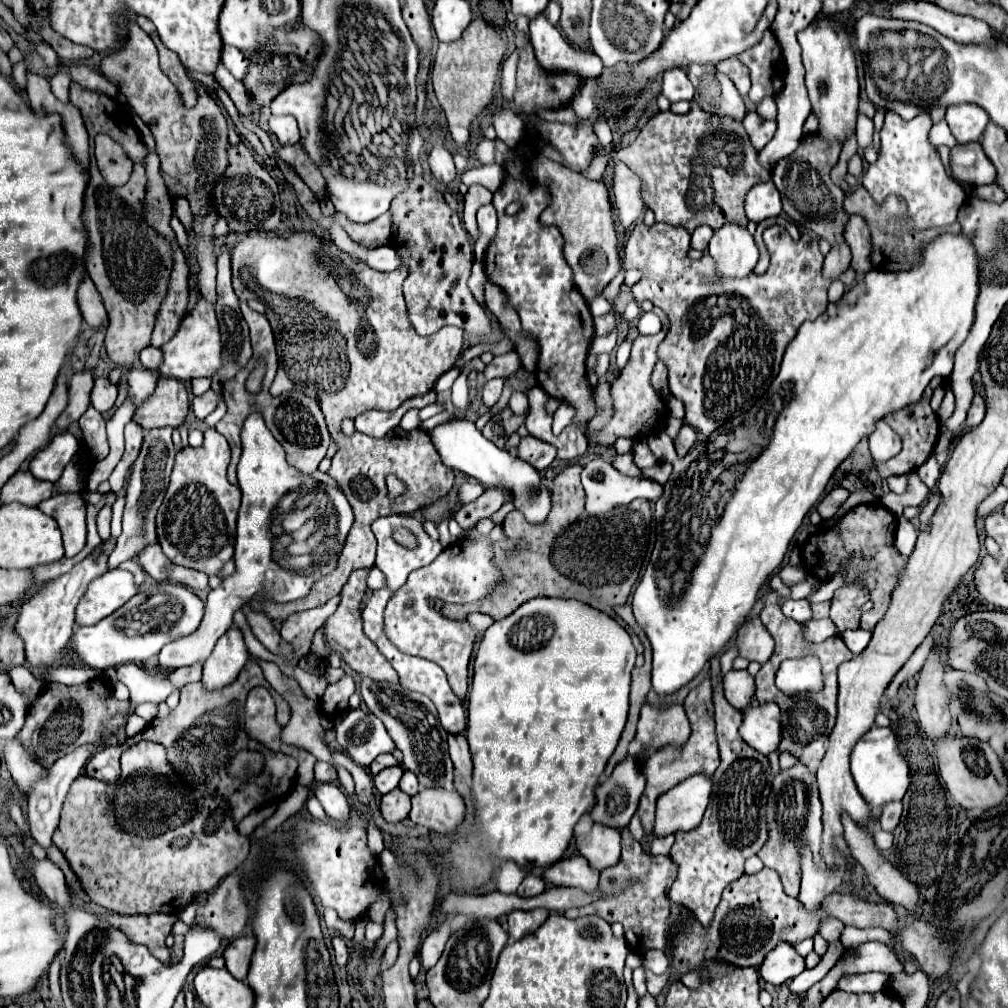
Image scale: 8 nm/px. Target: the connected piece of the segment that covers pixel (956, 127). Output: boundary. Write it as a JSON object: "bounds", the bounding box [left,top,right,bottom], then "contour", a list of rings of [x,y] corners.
{"bounds":[945,104,989,144],"contour":[[[957,104],[953,108],[947,108],[945,122],[951,128],[951,134],[955,136],[957,144],[969,144],[977,142],[989,122],[987,112],[981,106],[975,104]]]}

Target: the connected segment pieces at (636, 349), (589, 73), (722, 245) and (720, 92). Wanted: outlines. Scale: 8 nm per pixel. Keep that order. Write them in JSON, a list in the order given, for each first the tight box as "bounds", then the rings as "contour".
[{"bounds":[591,336,667,444],"contour":[[[637,336],[635,338],[629,362],[611,386],[615,414],[613,414],[611,422],[595,436],[595,442],[591,442],[591,444],[613,444],[621,436],[623,438],[637,438],[643,432],[651,432],[657,426],[659,418],[663,424],[663,420],[667,418],[667,410],[665,410],[663,400],[651,388],[651,372],[657,362],[657,346],[661,340],[663,340],[663,336]]]},{"bounds":[529,14,603,78],"contour":[[[545,14],[537,16],[529,24],[531,28],[531,46],[541,68],[553,72],[577,72],[583,78],[597,78],[603,70],[601,58],[593,52],[579,52],[573,48],[561,32],[549,24]]]},{"bounds":[709,224,759,278],"contour":[[[725,224],[715,230],[709,242],[709,254],[715,260],[715,272],[725,278],[749,276],[759,260],[753,236],[737,224]]]},{"bounds":[687,66,745,120],"contour":[[[693,66],[687,72],[695,86],[695,102],[709,114],[743,120],[745,104],[733,82],[715,72],[715,66]]]}]

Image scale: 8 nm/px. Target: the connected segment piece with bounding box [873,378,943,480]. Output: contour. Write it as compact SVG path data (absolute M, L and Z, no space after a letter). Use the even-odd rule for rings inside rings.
M933 378L929 388L925 390L923 398L917 402L917 404L911 404L909 408L903 408L901 412L895 412L895 414L887 414L885 420L887 424L899 432L901 440L903 440L903 450L891 458L889 462L879 462L879 464L873 464L873 468L879 472L879 476L885 480L889 476L895 476L895 474L909 474L913 470L917 470L933 452L933 446L937 442L937 436L939 436L939 418L935 412L931 412L931 406L929 406L929 400L931 400L931 392L943 384L943 378Z

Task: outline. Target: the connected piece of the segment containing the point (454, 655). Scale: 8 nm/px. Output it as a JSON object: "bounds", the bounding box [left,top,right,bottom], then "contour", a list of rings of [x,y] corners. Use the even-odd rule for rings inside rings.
{"bounds":[385,538,501,700],"contour":[[[459,538],[455,544],[445,548],[431,564],[413,570],[407,582],[391,596],[385,608],[385,634],[387,638],[405,654],[421,656],[439,664],[453,688],[453,692],[463,700],[467,694],[469,658],[473,652],[475,630],[467,620],[449,620],[435,610],[433,602],[441,600],[445,604],[467,604],[481,600],[493,592],[501,582],[501,570],[491,562],[491,542],[489,540],[465,540]]]}

